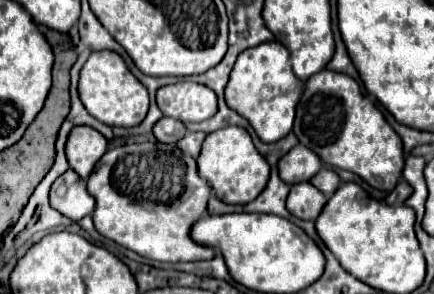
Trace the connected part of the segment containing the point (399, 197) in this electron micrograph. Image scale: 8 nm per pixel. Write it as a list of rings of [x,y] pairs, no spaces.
[[[400,180],[400,182],[396,184],[396,188],[386,196],[386,202],[388,202],[388,204],[404,204],[410,194],[412,194],[412,188],[408,186],[408,182]]]

